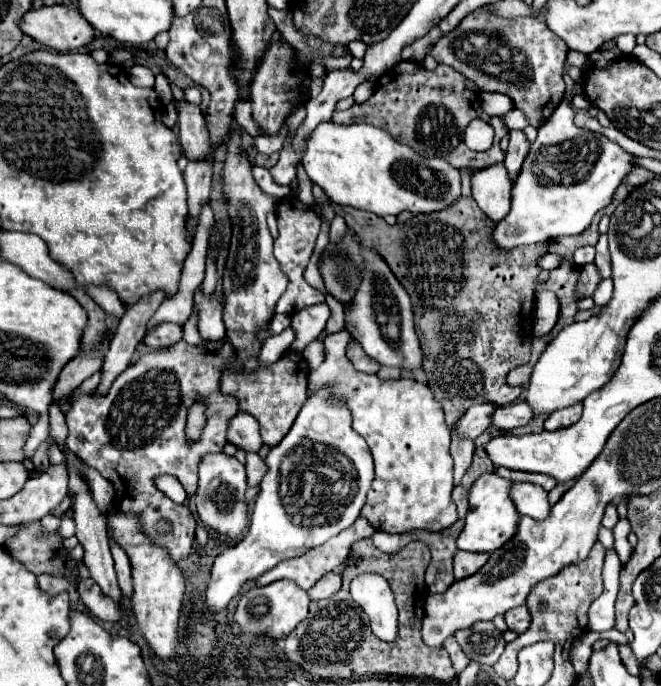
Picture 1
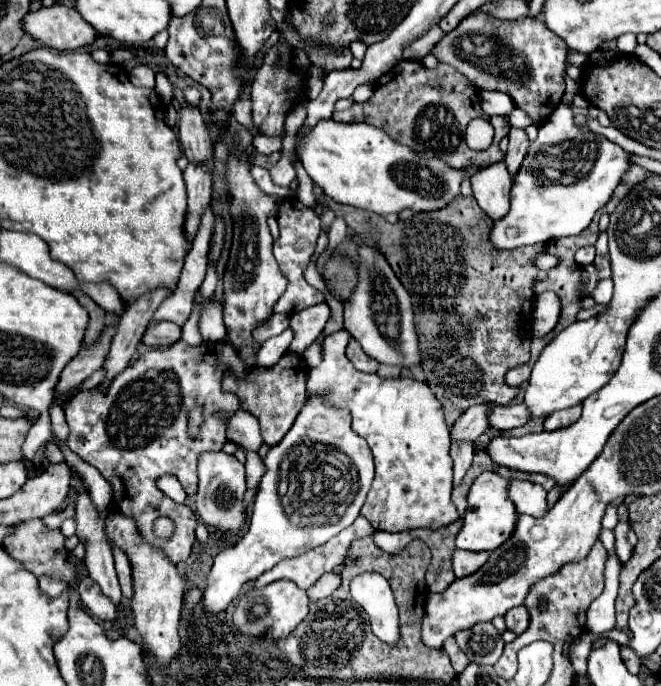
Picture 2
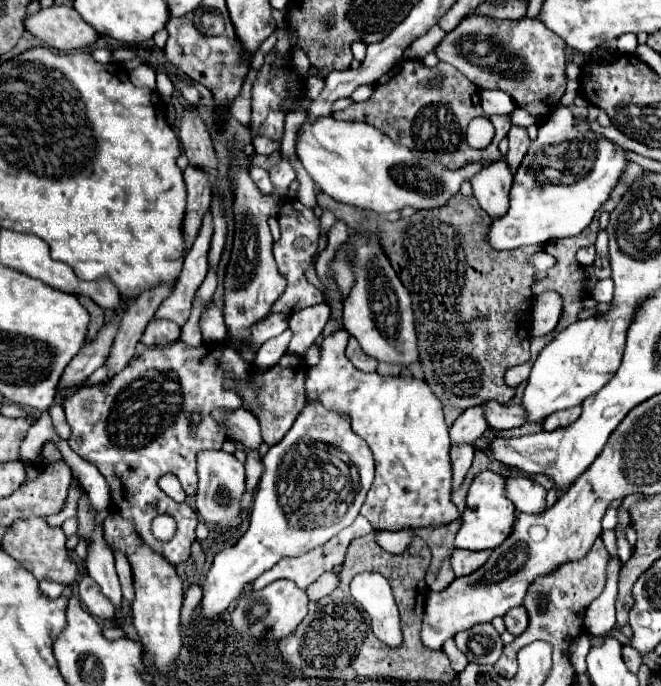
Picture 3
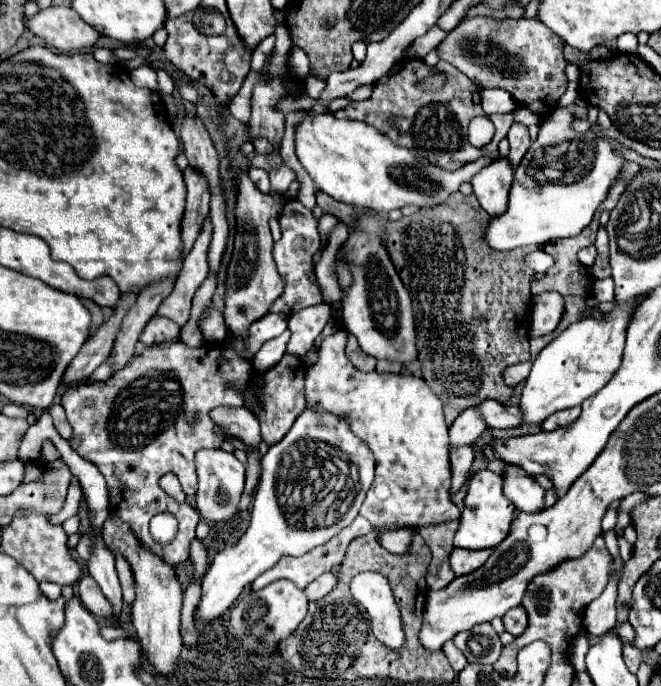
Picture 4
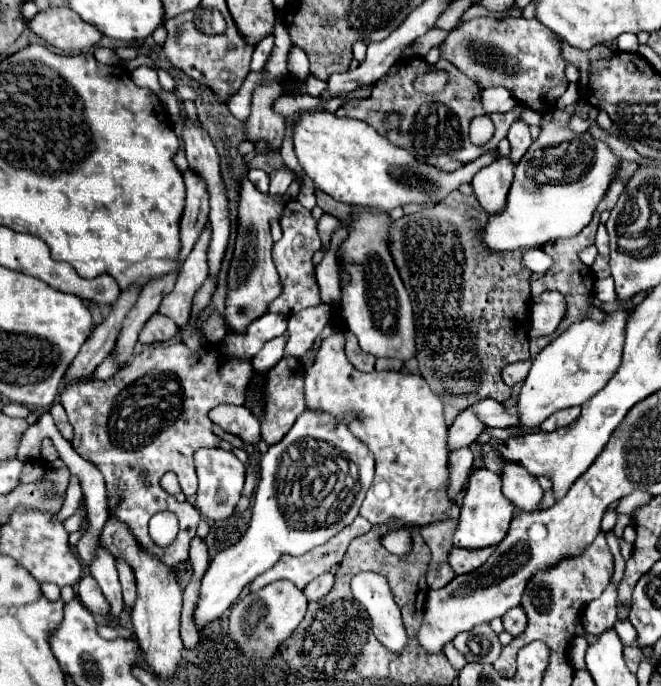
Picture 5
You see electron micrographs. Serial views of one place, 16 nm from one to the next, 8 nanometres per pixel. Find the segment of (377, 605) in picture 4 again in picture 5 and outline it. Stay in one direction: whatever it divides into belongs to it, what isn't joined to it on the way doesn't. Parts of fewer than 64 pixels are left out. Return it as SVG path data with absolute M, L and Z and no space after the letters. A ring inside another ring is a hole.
M376 572L356 574L352 578L352 594L366 606L376 638L390 648L390 652L400 654L408 648L410 638L400 608L392 600L390 590L384 588L384 580L386 578Z

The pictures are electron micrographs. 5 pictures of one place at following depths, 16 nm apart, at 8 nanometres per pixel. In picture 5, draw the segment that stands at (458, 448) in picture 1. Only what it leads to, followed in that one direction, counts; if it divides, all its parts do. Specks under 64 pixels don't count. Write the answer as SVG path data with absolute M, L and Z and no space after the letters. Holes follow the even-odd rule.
M460 448L456 452L450 454L448 458L448 474L450 474L450 482L448 482L448 488L446 488L446 494L448 494L448 500L454 504L454 498L458 496L458 492L464 488L466 480L468 480L468 472L472 468L472 452L470 448Z

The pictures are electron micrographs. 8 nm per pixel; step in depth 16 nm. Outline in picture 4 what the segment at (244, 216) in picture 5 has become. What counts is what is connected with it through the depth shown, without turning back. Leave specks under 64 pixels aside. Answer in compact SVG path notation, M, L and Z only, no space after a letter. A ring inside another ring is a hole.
M242 174L238 178L238 204L236 204L236 240L234 252L228 266L226 278L226 310L224 320L234 336L246 336L248 326L262 318L270 304L282 294L284 282L276 272L276 264L272 258L272 236L268 220L274 218L274 212L282 212L282 200L276 196L262 194L252 180Z

